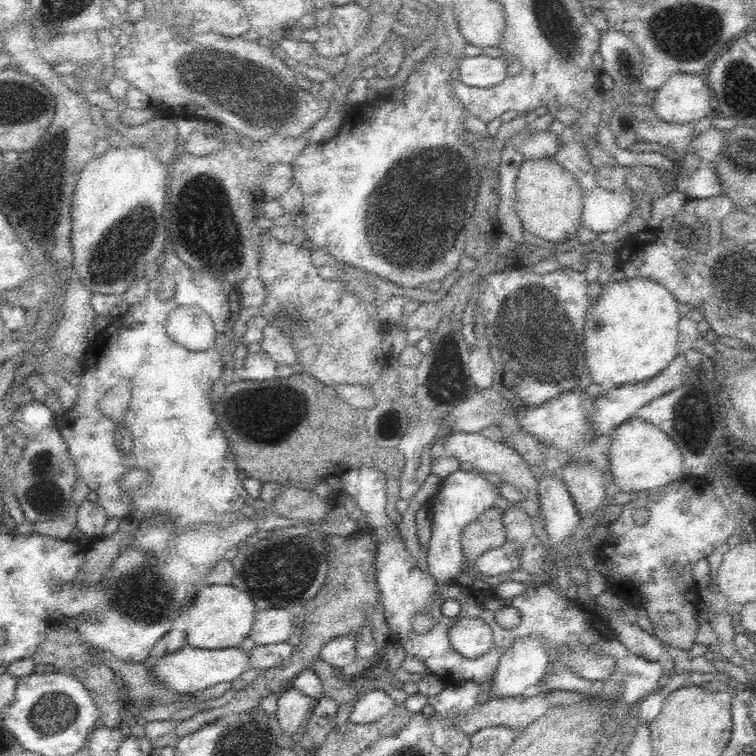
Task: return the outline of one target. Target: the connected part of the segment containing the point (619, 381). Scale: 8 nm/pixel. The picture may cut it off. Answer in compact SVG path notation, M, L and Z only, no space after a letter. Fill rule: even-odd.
M642 277L610 280L601 287L598 300L588 306L586 314L584 347L590 352L585 358L586 372L603 388L650 380L678 355L678 301L665 286ZM594 320L604 322L600 326Z

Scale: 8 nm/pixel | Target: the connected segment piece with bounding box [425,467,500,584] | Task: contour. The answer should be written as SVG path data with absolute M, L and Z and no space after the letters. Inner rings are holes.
M461 467L441 481L438 493L429 501L432 530L425 564L438 583L453 583L466 571L465 556L461 549L462 531L487 508L494 507L494 500L497 497L500 497L497 485L490 483L482 473L472 468Z

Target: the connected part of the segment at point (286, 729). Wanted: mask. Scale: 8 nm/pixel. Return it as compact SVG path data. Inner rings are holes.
M294 686L281 693L277 702L277 712L274 716L278 735L291 740L299 726L310 714L313 702L313 698L306 696Z

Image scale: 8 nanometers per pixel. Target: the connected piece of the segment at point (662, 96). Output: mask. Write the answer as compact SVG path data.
M676 73L668 78L668 81L656 91L656 98L648 103L652 106L654 116L660 118L660 121L674 125L688 125L713 115L710 107L711 94L712 90L706 85L704 75Z

